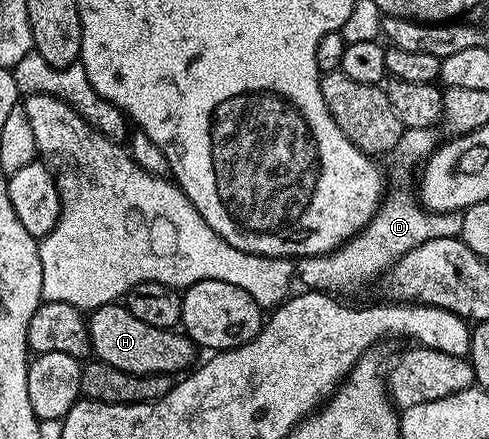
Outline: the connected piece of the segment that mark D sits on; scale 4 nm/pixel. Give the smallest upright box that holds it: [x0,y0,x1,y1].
[294,192,463,296]

